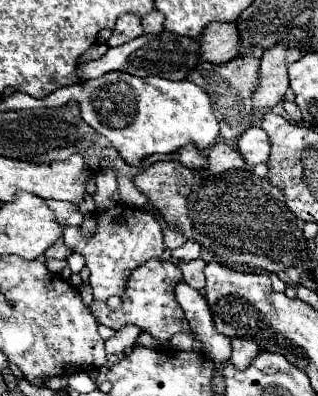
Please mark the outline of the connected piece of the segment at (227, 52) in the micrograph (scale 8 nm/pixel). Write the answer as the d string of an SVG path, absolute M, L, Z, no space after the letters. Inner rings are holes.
M211 23L201 35L203 61L219 65L223 61L231 61L231 57L235 59L241 49L239 41L241 33L237 23Z

